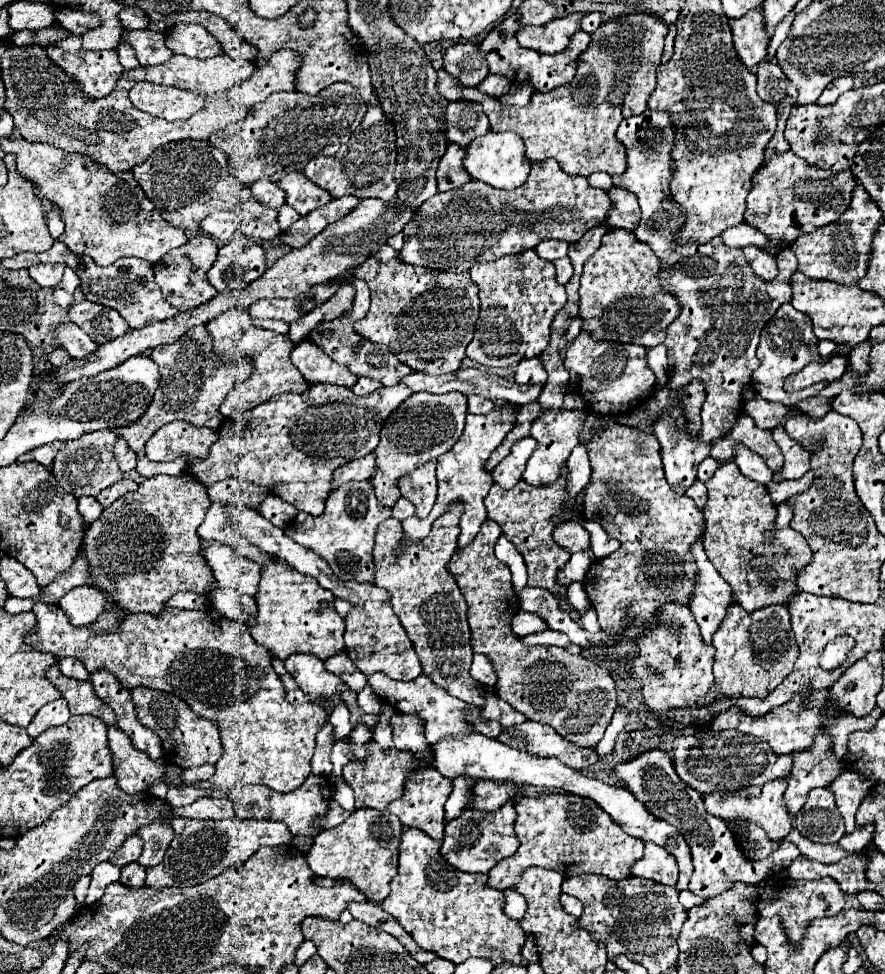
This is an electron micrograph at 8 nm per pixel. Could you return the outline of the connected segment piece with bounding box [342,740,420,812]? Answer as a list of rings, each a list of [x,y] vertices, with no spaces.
[[[370,740],[366,746],[372,750],[372,754],[368,756],[368,760],[364,764],[354,764],[354,762],[346,764],[342,776],[348,782],[348,786],[354,790],[356,808],[366,806],[366,808],[374,808],[374,810],[384,812],[388,808],[388,804],[392,800],[396,800],[396,798],[400,798],[400,794],[404,792],[404,782],[406,782],[408,774],[412,770],[420,768],[420,766],[416,764],[416,760],[414,760],[414,756],[410,752],[392,750],[390,754],[384,754],[374,740]]]

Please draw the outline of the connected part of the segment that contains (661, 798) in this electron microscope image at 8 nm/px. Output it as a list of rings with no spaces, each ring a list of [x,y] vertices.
[[[650,750],[630,762],[618,764],[614,768],[614,774],[624,784],[624,788],[628,788],[640,802],[644,802],[648,806],[648,810],[654,816],[658,816],[660,820],[668,820],[668,824],[678,828],[680,834],[686,838],[686,842],[692,850],[692,856],[694,856],[694,874],[692,874],[690,886],[688,886],[688,890],[692,894],[698,894],[702,898],[712,898],[712,896],[726,892],[736,882],[760,884],[766,878],[770,878],[774,872],[788,868],[792,864],[792,860],[800,856],[800,850],[796,848],[796,844],[782,842],[780,848],[776,852],[772,852],[766,860],[748,862],[744,858],[744,854],[736,848],[734,838],[732,838],[728,826],[724,824],[724,820],[720,820],[704,810],[702,794],[688,788],[678,778],[672,762],[664,750]]]

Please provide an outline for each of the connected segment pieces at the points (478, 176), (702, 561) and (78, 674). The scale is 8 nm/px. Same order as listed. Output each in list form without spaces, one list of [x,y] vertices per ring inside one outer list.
[[[488,132],[488,134],[472,140],[472,144],[466,148],[466,158],[464,158],[462,166],[474,180],[486,182],[492,188],[500,188],[500,190],[518,188],[520,184],[524,184],[524,180],[530,172],[530,162],[524,156],[522,138],[516,132],[502,132],[502,134]]]
[[[702,540],[692,546],[692,554],[696,558],[698,576],[690,612],[700,626],[702,640],[710,644],[716,628],[720,626],[720,620],[724,620],[724,612],[728,612],[728,604],[734,604],[734,596],[730,584],[726,584],[724,578],[716,572],[716,568],[708,564]]]
[[[62,658],[60,670],[64,676],[74,678],[74,680],[88,680],[90,678],[90,672],[84,668],[84,664],[80,660],[74,660],[74,658]]]

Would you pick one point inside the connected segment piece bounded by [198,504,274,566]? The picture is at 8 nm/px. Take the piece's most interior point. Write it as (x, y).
(216, 528)

